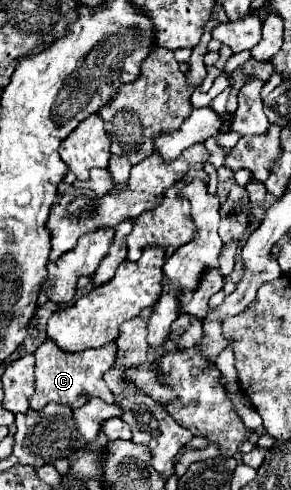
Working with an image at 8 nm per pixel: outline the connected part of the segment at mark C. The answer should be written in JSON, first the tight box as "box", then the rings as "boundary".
{"box":[30,340,116,410],"boundary":[[[46,340],[36,350],[36,372],[34,372],[36,390],[30,398],[30,408],[42,410],[48,402],[58,402],[66,406],[84,406],[88,398],[94,398],[94,396],[102,398],[106,404],[114,404],[114,396],[102,380],[102,376],[106,374],[106,370],[114,366],[114,362],[116,362],[116,352],[112,342],[100,348],[70,354],[70,352],[58,350],[58,346]]]}

